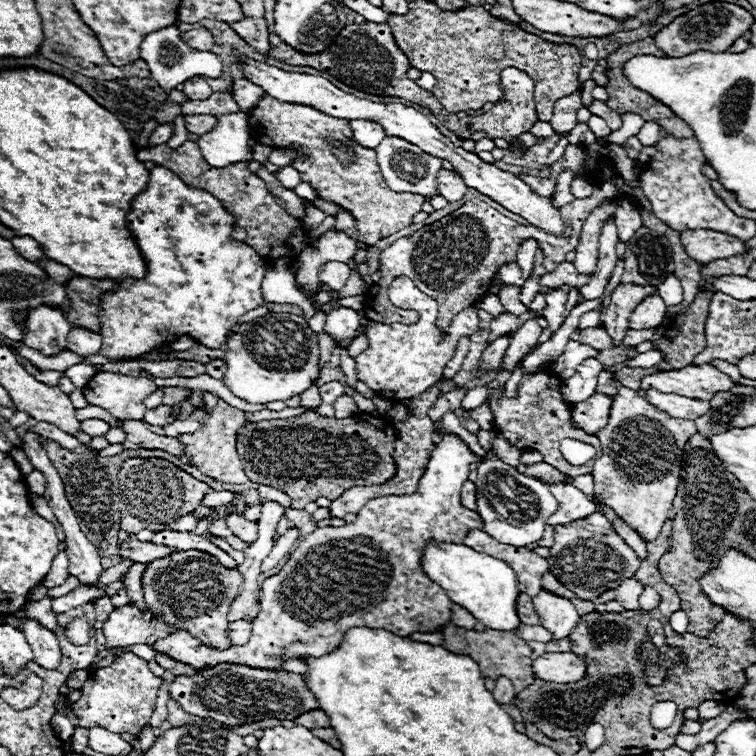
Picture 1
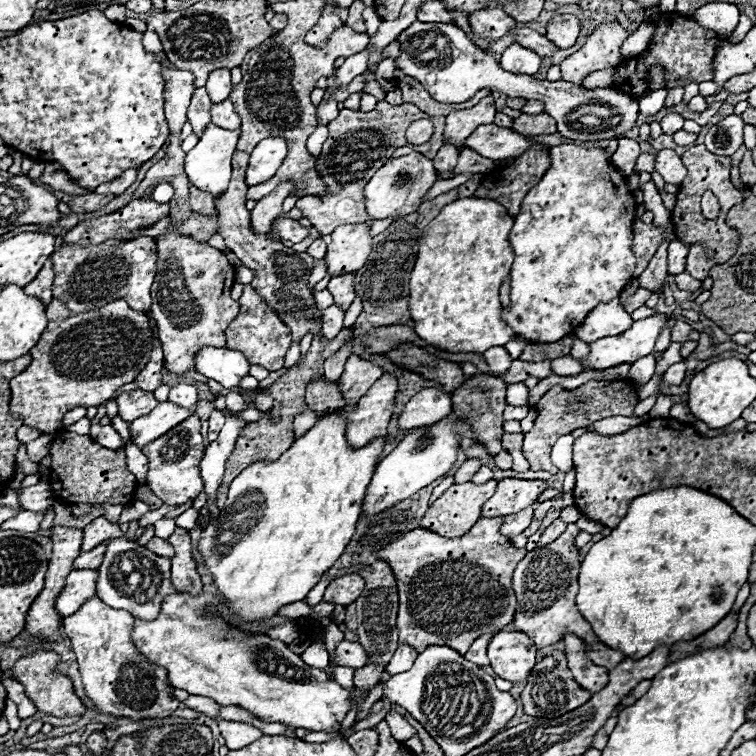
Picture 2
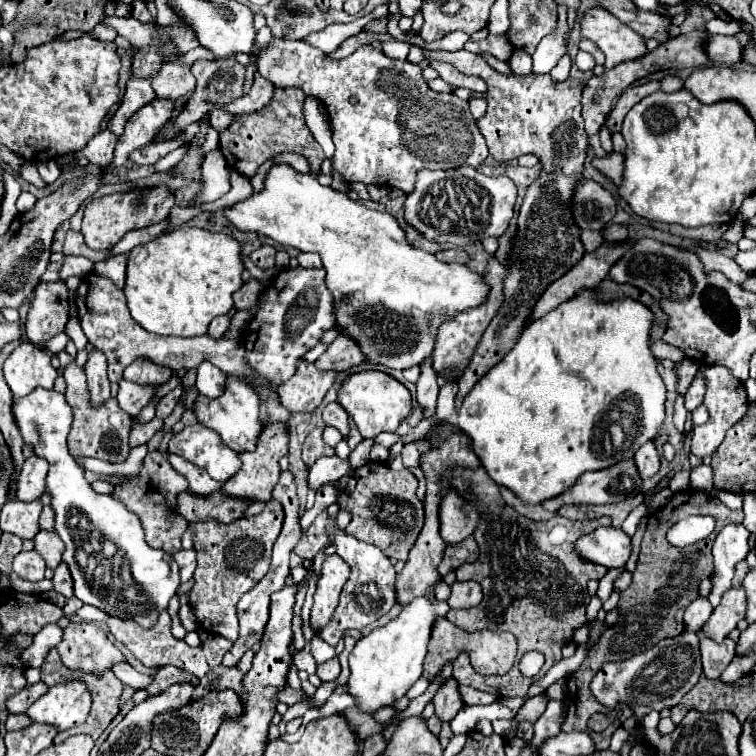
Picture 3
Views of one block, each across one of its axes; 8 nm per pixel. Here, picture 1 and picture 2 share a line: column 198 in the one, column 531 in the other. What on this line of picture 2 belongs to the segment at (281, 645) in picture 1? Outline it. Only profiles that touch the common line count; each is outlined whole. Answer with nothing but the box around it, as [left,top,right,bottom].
[488,632,536,682]

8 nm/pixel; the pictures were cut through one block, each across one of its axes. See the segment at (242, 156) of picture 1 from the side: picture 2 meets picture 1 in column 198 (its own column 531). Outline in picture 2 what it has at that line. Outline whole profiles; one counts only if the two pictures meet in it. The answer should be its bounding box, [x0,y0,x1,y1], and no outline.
[466,124,540,160]

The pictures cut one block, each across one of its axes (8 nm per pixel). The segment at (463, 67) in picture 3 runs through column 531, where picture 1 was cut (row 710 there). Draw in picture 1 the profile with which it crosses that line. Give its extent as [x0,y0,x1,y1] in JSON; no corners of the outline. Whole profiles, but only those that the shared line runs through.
[72,652,320,734]

